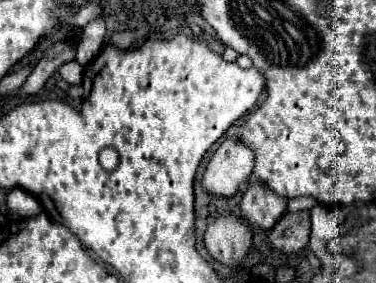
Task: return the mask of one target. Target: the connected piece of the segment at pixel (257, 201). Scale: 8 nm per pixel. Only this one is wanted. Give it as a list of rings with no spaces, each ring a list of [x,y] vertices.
[[[251,180],[249,190],[243,194],[243,200],[239,204],[241,220],[245,220],[251,228],[267,232],[283,216],[285,202],[285,198],[275,196],[271,190],[265,190],[259,182]]]

